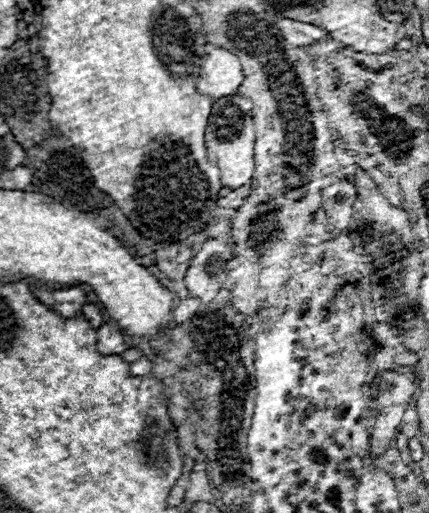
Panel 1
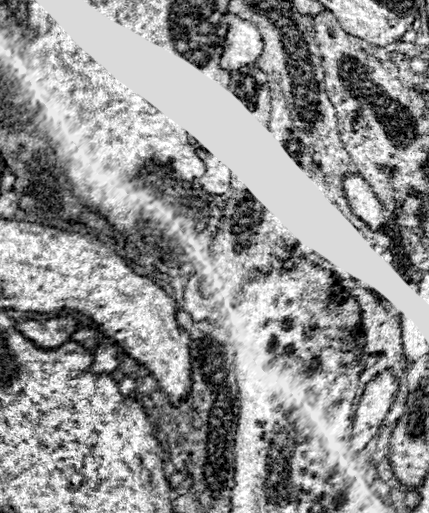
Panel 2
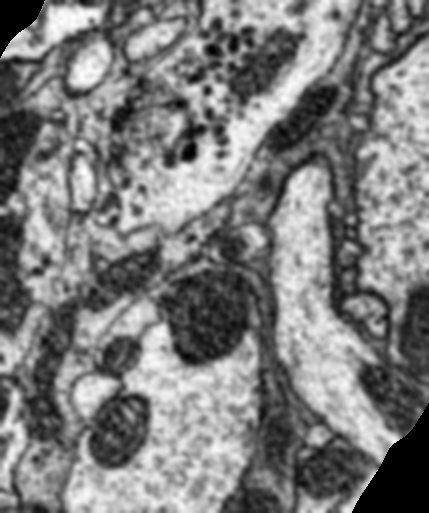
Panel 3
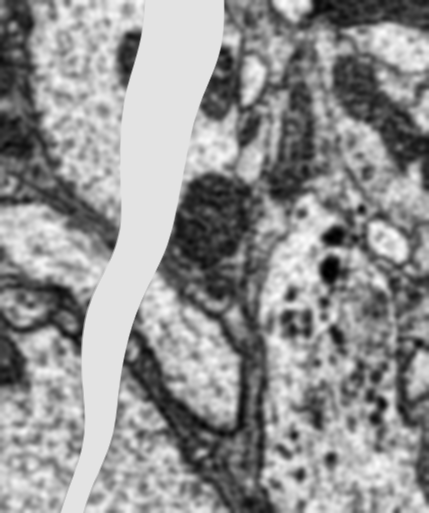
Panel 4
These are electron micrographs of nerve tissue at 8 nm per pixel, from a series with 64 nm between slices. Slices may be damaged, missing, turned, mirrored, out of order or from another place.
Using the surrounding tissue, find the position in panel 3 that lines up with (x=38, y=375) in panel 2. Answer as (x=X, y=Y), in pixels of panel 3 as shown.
(x=403, y=285)

